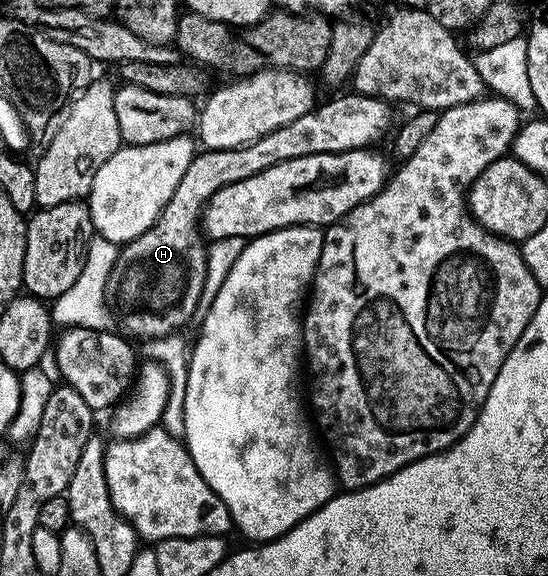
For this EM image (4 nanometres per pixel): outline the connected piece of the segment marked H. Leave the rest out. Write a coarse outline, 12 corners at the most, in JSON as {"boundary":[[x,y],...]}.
{"boundary":[[355,91],[249,145],[197,152],[105,287],[129,339],[196,317],[202,214],[286,159],[363,149],[389,102]]}

